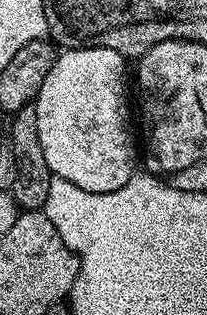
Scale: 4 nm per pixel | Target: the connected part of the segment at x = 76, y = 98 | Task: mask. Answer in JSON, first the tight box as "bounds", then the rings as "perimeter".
{"bounds":[32,47,136,193],"perimeter":[[[71,47],[59,54],[57,61],[54,62],[48,73],[48,77],[44,77],[44,85],[40,85],[40,93],[34,98],[32,106],[36,109],[36,130],[40,132],[40,149],[44,149],[44,161],[48,161],[48,169],[53,178],[68,181],[88,193],[112,193],[116,189],[128,185],[128,181],[136,174],[136,167],[134,167],[136,135],[135,132],[134,135],[130,132],[130,111],[132,115],[132,107],[131,104],[130,107],[126,104],[126,63],[128,63],[127,56],[116,53],[116,49]]]}

